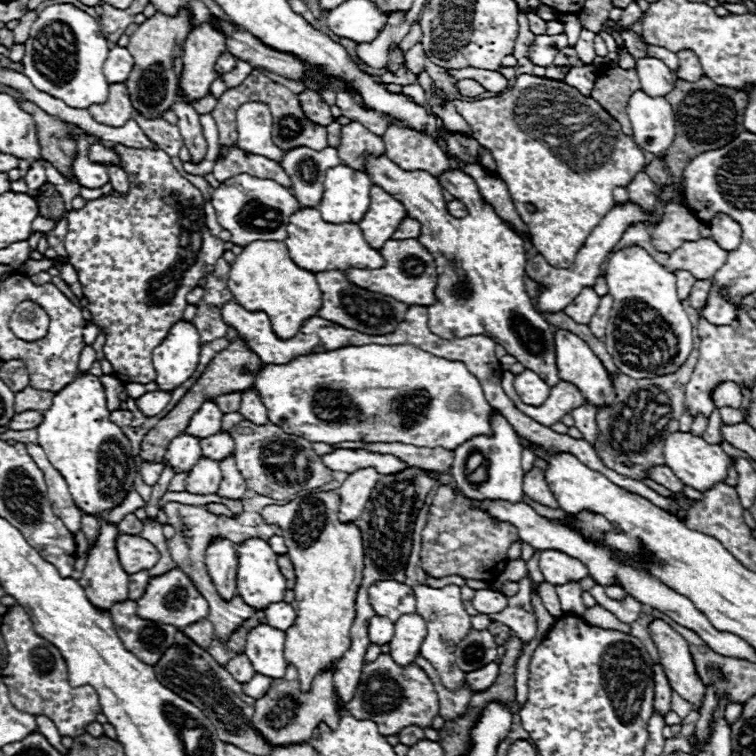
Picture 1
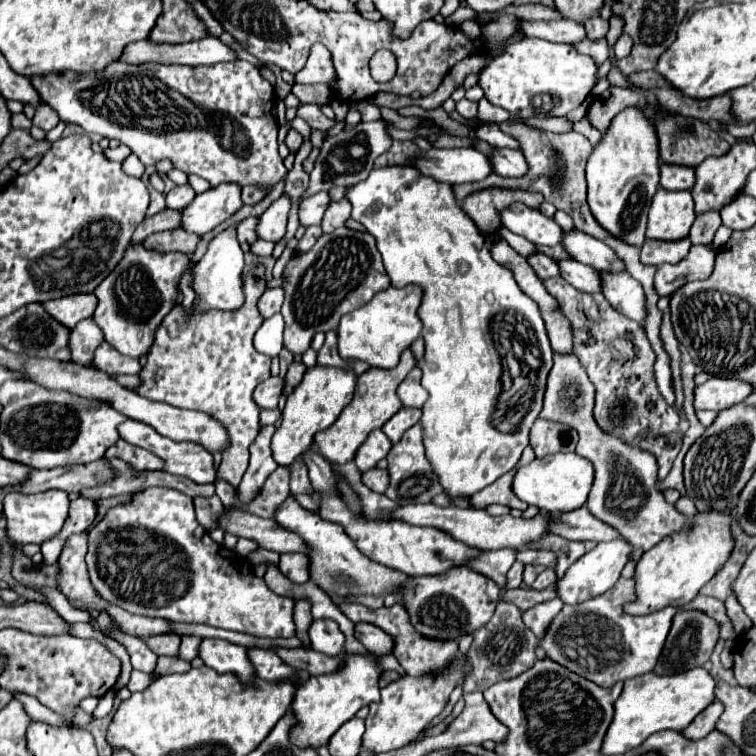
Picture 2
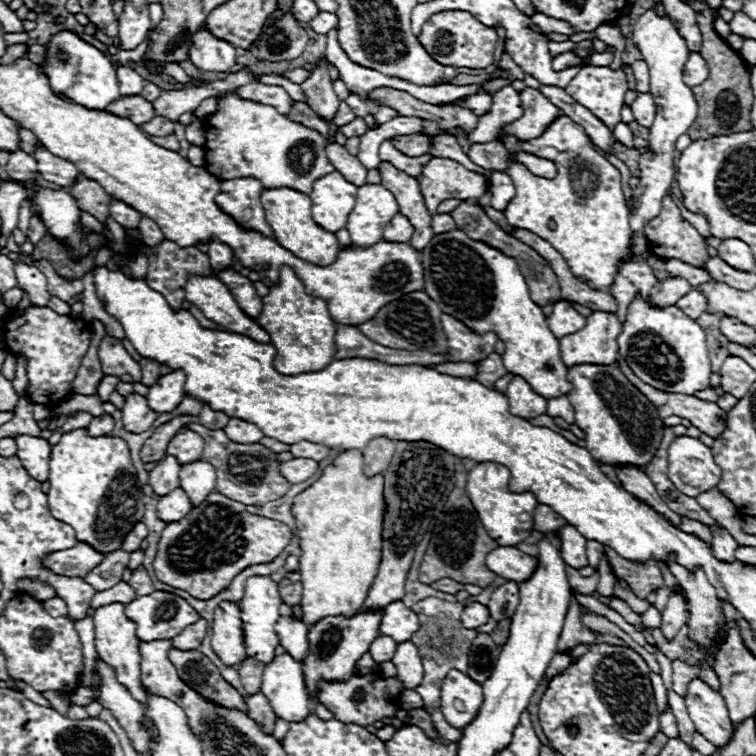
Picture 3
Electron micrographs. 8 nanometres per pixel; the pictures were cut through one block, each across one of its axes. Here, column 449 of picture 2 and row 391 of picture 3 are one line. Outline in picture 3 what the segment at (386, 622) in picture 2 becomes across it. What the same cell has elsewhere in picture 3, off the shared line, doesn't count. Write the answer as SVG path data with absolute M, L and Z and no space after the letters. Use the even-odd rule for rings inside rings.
M618 360L620 370L624 372L624 376L644 394L648 396L654 406L660 410L660 416L680 416L692 422L692 426L696 426L700 432L716 438L722 430L724 430L724 422L726 422L726 412L720 410L714 402L704 402L700 398L694 396L680 396L680 394L670 394L670 392L660 392L656 388L652 388L650 384L642 382L634 372L630 372L630 366L624 360Z

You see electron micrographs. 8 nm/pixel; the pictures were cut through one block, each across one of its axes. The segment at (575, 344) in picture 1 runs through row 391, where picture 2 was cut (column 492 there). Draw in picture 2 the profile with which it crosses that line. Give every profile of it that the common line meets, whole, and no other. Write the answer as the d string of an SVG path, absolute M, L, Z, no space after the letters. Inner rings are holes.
M456 566L446 574L410 578L402 588L402 604L406 606L414 628L428 638L458 640L482 628L494 614L500 600L500 586L468 566Z

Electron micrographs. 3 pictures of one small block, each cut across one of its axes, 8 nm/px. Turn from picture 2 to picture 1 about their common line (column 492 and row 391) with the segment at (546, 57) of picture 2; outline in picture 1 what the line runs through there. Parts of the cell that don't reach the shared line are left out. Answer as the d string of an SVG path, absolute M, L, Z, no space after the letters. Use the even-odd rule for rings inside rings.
M88 372L78 374L66 388L54 394L52 406L42 416L42 424L36 428L38 444L44 448L50 464L64 476L76 506L86 514L106 512L118 506L130 492L138 466L130 440L110 420L100 378Z

